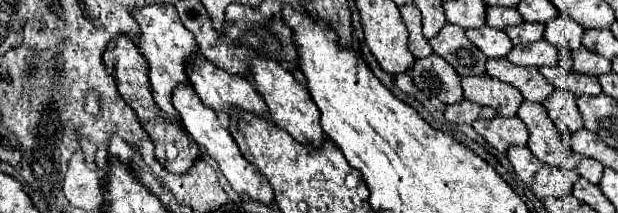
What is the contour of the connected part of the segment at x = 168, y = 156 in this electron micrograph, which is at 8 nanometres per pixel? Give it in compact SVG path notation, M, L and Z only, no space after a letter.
M118 35L112 45L114 45L114 55L116 55L114 77L116 77L118 93L134 109L134 113L138 115L138 121L140 121L142 129L150 133L150 139L152 139L152 143L156 147L156 159L170 173L178 173L178 175L186 173L194 165L194 161L198 159L198 145L192 141L192 137L188 137L188 133L182 129L178 119L168 117L168 113L160 111L158 105L154 103L152 93L150 93L150 81L148 81L148 63L140 55L136 43L126 35Z

